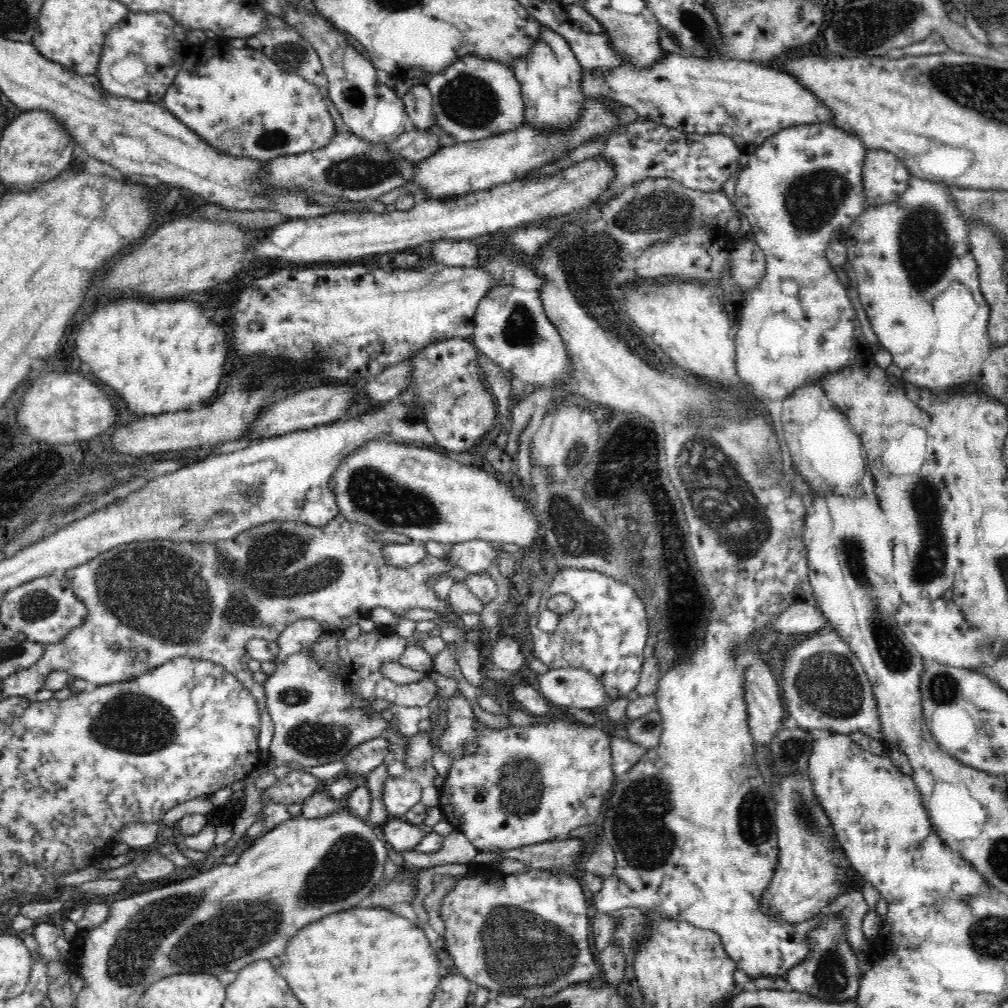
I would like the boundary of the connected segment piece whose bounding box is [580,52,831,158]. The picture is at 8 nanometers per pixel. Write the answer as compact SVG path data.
M683 52L668 55L666 60L652 64L650 68L635 68L620 64L606 72L582 72L580 87L586 98L610 97L620 104L632 107L638 114L654 122L684 133L701 135L724 134L734 140L744 157L752 153L769 137L782 129L801 124L831 123L829 108L819 98L796 82L792 76L762 68L746 60L723 60L722 58L696 58Z

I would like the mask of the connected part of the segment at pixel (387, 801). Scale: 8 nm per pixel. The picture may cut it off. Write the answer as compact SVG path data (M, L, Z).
M388 775L383 788L383 801L392 817L404 814L420 802L422 786L412 776L393 777Z

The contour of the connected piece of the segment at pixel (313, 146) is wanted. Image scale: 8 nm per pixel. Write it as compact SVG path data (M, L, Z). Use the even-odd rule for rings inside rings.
M250 46L246 48L198 47L191 60L187 60L168 87L163 98L165 108L176 118L191 128L200 138L214 147L218 152L234 157L268 162L280 156L304 154L312 150L320 150L332 142L336 134L336 124L326 107L326 102L318 87L308 82L303 76L284 71L263 52ZM312 120L322 120L324 126L320 134L308 134L308 126ZM244 132L246 138L242 144L234 142L234 136Z

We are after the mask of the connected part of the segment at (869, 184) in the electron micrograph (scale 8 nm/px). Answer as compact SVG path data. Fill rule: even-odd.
M882 149L866 150L862 172L866 206L898 200L907 189L910 178L910 171L896 155Z

